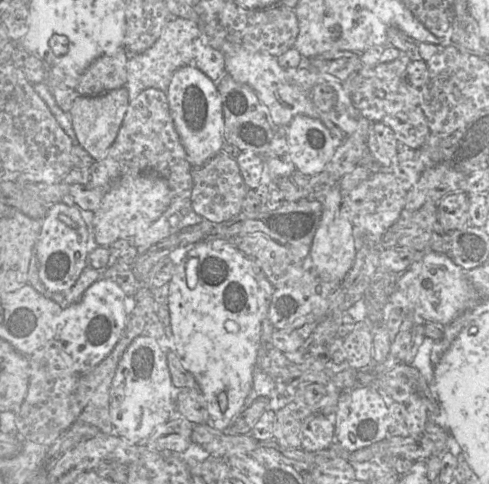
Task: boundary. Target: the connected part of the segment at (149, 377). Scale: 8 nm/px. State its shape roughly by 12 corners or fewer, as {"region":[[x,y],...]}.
{"region":[[139,335],[110,390],[117,435],[144,444],[175,411],[167,351]]}

